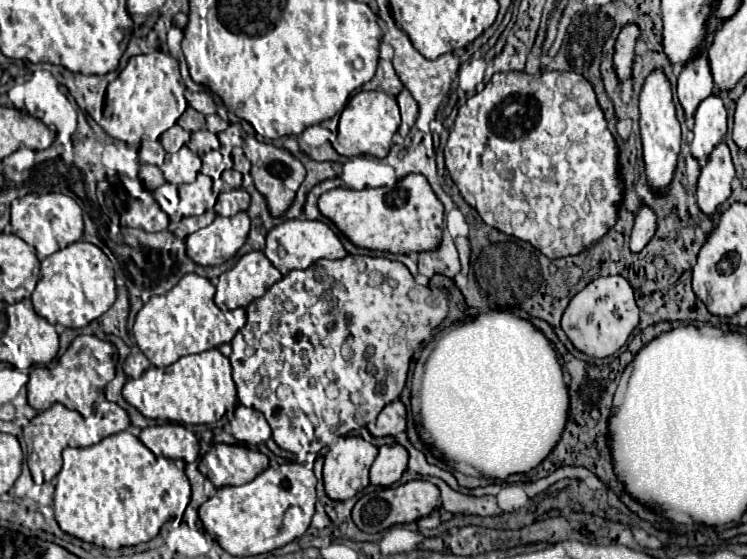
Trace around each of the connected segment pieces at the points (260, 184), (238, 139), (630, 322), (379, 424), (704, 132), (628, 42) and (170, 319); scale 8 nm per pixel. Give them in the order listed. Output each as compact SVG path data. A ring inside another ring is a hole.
M254 136L246 138L246 156L252 162L252 178L254 178L254 186L256 190L264 196L266 206L270 216L280 218L288 212L288 208L292 206L296 192L300 188L300 184L306 178L306 170L302 166L302 162L298 158L294 158L288 150L284 148L276 148L274 144L266 144L266 142L258 142Z
M231 124L225 131L218 134L218 139L226 150L232 150L234 146L241 145L243 142L241 125Z
M606 276L592 280L570 300L562 316L562 330L568 334L576 350L594 358L606 358L618 352L628 342L638 322L640 308L636 306L634 290L628 280L624 276Z
M394 400L392 404L388 404L380 412L380 416L376 418L376 422L368 426L370 432L372 432L372 436L376 438L394 436L394 434L406 431L406 427L407 411L400 400Z
M714 92L706 100L700 102L696 114L694 114L694 140L690 144L692 156L704 162L712 148L722 140L728 128L728 110L724 106L722 94Z
M628 24L622 28L616 40L616 54L614 54L614 68L620 80L626 80L632 74L632 58L634 58L634 44L638 38L638 28Z
M186 274L170 292L152 296L144 304L144 308L136 316L132 334L138 348L154 366L166 368L182 356L218 348L220 344L230 342L234 334L246 324L246 309L236 308L230 312L222 312L214 303L215 292L215 285L204 276Z

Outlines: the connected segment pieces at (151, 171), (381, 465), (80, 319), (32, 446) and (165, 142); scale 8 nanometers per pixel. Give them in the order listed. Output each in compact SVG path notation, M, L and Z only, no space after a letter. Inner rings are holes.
M142 165L138 176L140 176L142 184L144 184L148 190L156 190L158 186L162 186L162 184L166 182L164 176L162 176L162 172L160 172L160 168L154 165Z
M400 444L380 446L380 452L370 468L370 482L374 486L392 486L398 482L408 466L408 452Z
M78 240L42 260L40 280L32 294L32 304L36 314L48 320L50 324L82 328L102 316L114 304L114 300L116 284L112 262L98 246Z
M103 400L95 404L91 417L84 418L74 410L68 410L62 404L54 404L48 410L38 412L30 424L24 428L24 440L28 448L28 468L36 484L50 482L62 468L62 450L66 446L90 446L97 444L106 436L124 432L130 426L130 418L126 410L118 404Z
M178 124L172 126L170 130L166 130L160 136L160 142L162 142L162 146L164 146L166 152L178 152L184 144L188 144L188 140L190 140L190 132L184 130L184 128L180 128Z

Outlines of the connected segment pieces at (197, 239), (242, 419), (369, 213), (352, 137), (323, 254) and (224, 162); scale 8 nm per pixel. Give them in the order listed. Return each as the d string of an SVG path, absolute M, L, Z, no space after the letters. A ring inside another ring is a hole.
M238 212L236 216L216 220L200 228L198 232L186 238L188 256L202 266L214 266L232 258L246 242L250 230L250 218L246 212Z
M242 404L236 406L236 412L234 412L230 426L232 426L232 436L238 442L250 444L250 446L266 442L272 434L262 412L254 410L254 408L246 408Z
M408 174L394 188L334 188L320 196L318 208L356 246L392 254L436 250L442 238L444 206L422 174Z
M358 92L348 100L344 112L340 114L337 138L332 145L338 154L348 158L360 154L384 158L390 150L390 142L398 126L400 126L400 110L394 96L386 92Z
M284 220L282 224L274 226L268 232L264 254L286 276L292 270L312 266L320 258L340 260L346 256L346 250L342 246L342 242L338 240L338 236L324 222L318 222L318 220Z
M218 150L206 153L201 160L201 173L212 178L212 181L220 179L224 170L233 168L232 156L225 156Z

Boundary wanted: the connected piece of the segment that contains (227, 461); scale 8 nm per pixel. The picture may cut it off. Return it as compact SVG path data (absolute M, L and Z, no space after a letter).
M219 443L201 457L198 468L208 480L212 476L214 486L242 486L268 468L268 458L239 443Z

